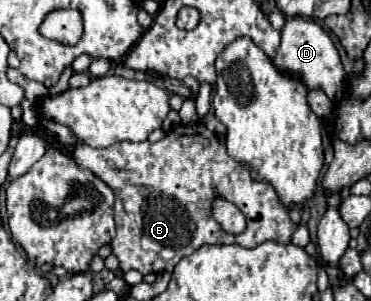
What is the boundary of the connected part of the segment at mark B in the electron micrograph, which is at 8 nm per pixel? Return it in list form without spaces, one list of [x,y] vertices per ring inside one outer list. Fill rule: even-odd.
[[[201,122],[181,124],[159,142],[117,142],[103,150],[77,144],[73,158],[79,168],[103,178],[115,192],[117,236],[111,248],[123,272],[173,272],[183,256],[193,254],[203,244],[241,244],[245,248],[267,240],[289,244],[297,230],[297,224],[291,222],[275,190],[263,180],[253,180],[249,170],[237,164]],[[217,196],[233,202],[245,214],[247,230],[239,236],[227,234],[219,222],[207,222],[207,200]],[[137,242],[141,250],[135,250]]]

